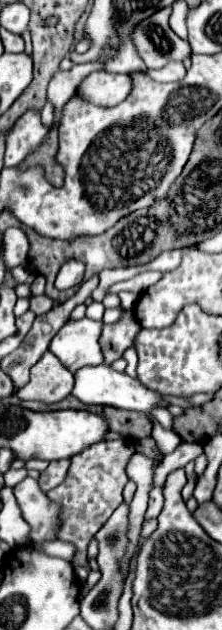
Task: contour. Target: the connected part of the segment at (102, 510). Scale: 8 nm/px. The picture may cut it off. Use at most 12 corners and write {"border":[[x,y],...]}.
{"border":[[99,441],[69,457],[47,493],[59,539],[87,565],[89,541],[123,503],[135,445]]}

